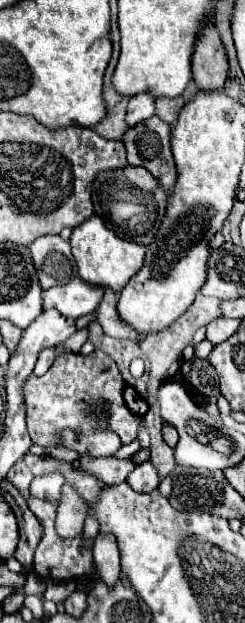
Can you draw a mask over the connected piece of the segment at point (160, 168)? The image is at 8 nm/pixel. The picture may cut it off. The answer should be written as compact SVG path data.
M152 115L150 119L130 127L124 135L124 147L130 165L140 165L152 171L166 191L176 183L176 165L170 151L172 125Z

